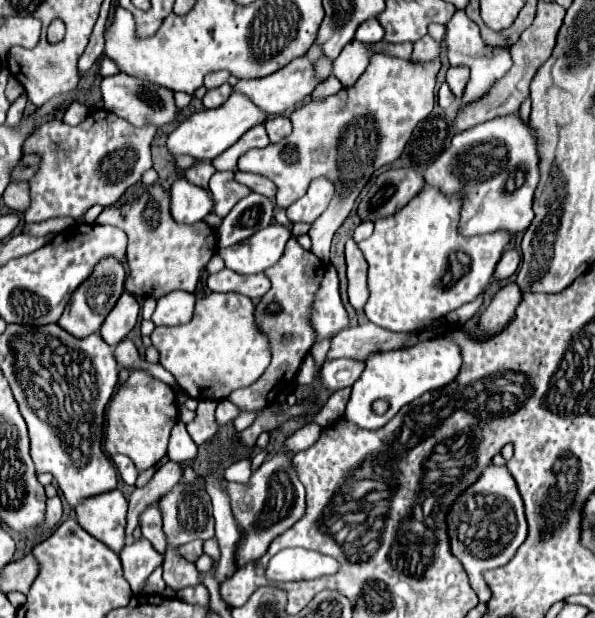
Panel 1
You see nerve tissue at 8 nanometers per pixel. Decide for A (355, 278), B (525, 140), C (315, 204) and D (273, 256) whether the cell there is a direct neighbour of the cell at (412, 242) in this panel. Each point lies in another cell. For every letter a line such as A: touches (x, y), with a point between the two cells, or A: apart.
A: touches (366, 273)
B: touches (459, 215)
C: apart
D: apart

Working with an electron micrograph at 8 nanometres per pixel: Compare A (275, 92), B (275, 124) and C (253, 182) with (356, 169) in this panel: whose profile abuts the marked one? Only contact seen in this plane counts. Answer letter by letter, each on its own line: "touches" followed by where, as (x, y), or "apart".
A: touches (293, 108)
B: touches (289, 134)
C: touches (263, 175)

